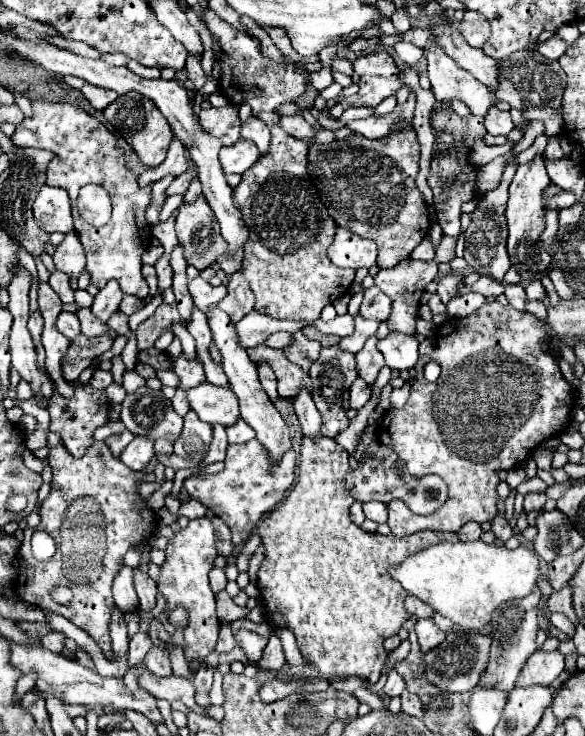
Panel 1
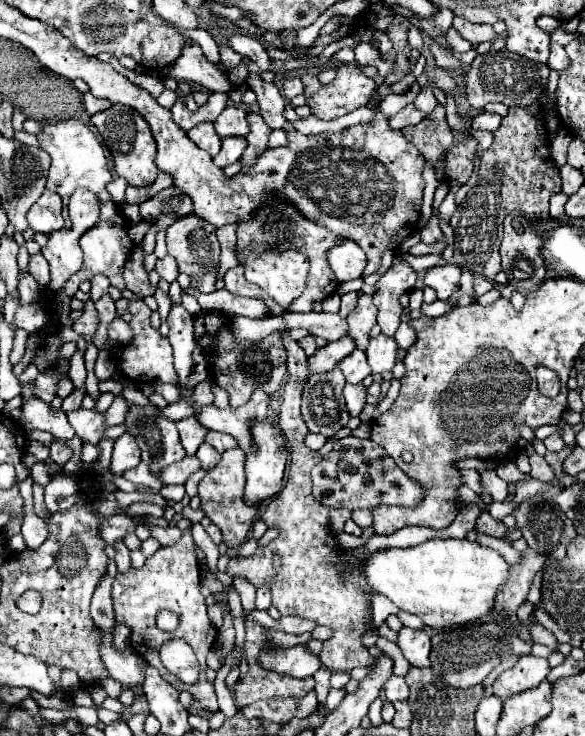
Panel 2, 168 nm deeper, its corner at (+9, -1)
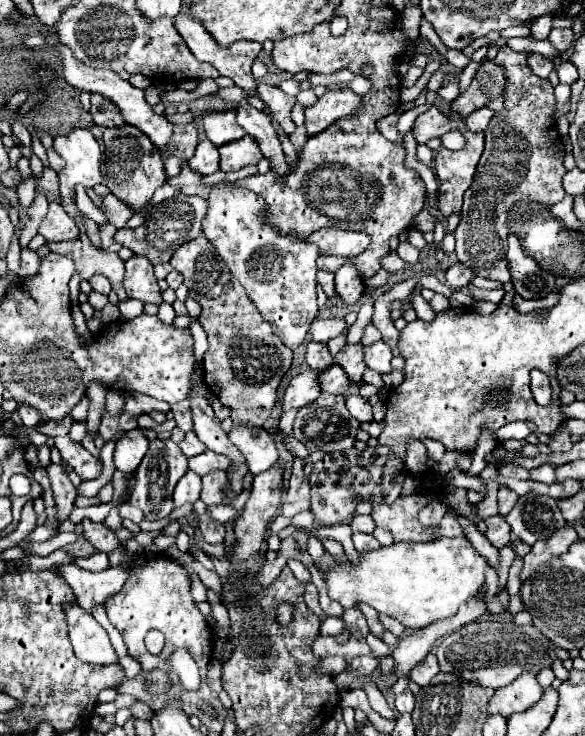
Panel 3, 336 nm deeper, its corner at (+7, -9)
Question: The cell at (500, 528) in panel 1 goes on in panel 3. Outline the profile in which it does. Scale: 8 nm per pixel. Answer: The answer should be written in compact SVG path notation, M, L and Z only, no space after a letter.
M497 514L497 516L487 518L485 524L487 524L487 532L485 532L487 540L489 540L495 548L503 548L503 546L509 542L509 536L511 536L511 528L509 528L509 524L505 522L505 518Z

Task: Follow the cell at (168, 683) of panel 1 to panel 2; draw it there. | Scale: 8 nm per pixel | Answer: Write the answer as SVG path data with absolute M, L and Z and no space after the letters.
M101 632L101 642L99 642L99 654L101 660L105 662L105 668L109 670L111 678L119 680L125 686L135 686L143 682L143 672L137 668L137 654L133 648L117 650L113 646L113 634L111 632Z

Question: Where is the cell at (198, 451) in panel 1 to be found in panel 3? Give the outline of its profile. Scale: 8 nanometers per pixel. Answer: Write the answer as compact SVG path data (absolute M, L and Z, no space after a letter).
M187 432L185 438L179 442L179 448L183 450L183 454L185 454L187 458L197 456L197 454L201 454L201 452L207 450L207 446L205 446L203 442L199 442L199 438L195 436L195 432Z

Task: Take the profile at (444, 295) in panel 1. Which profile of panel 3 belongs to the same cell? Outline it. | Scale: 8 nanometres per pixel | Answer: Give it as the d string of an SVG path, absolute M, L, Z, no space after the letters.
M453 264L447 272L445 272L445 284L451 288L451 290L459 290L463 286L467 286L473 278L473 272L463 266L463 264Z

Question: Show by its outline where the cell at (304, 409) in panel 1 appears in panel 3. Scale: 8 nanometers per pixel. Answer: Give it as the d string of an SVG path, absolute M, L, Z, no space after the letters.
M227 182L215 184L207 204L209 210L203 220L203 234L215 244L231 274L247 290L247 296L253 300L261 316L273 326L273 332L287 344L287 348L297 350L319 310L315 292L317 246L275 232L263 218L265 202L245 188L235 188Z

